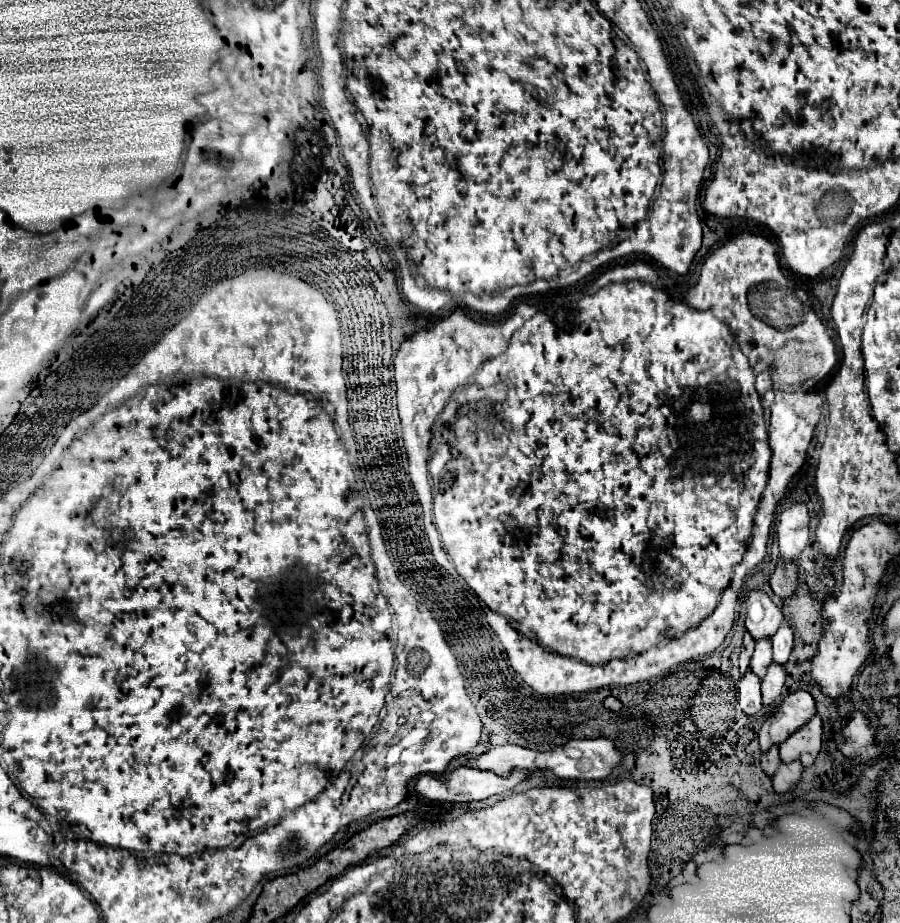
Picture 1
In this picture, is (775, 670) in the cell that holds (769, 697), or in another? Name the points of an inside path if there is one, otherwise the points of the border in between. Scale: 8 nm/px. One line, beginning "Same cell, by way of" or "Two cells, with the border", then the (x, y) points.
Same cell, by way of (775, 684)

